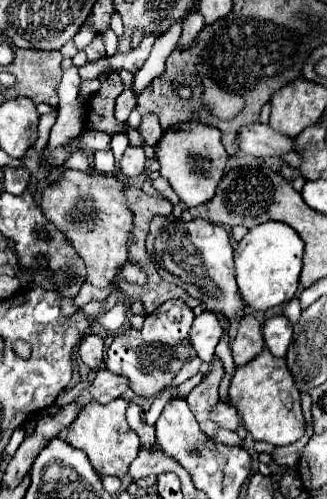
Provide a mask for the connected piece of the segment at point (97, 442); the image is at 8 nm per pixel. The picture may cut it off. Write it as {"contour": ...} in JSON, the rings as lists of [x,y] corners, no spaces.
{"contour":[[[121,397],[107,405],[89,401],[79,411],[75,423],[71,423],[71,427],[69,427],[69,433],[67,433],[69,445],[87,453],[97,475],[115,475],[115,477],[123,479],[127,475],[131,461],[139,455],[141,441],[139,441],[137,433],[127,425],[125,409],[127,409],[127,401]]]}

